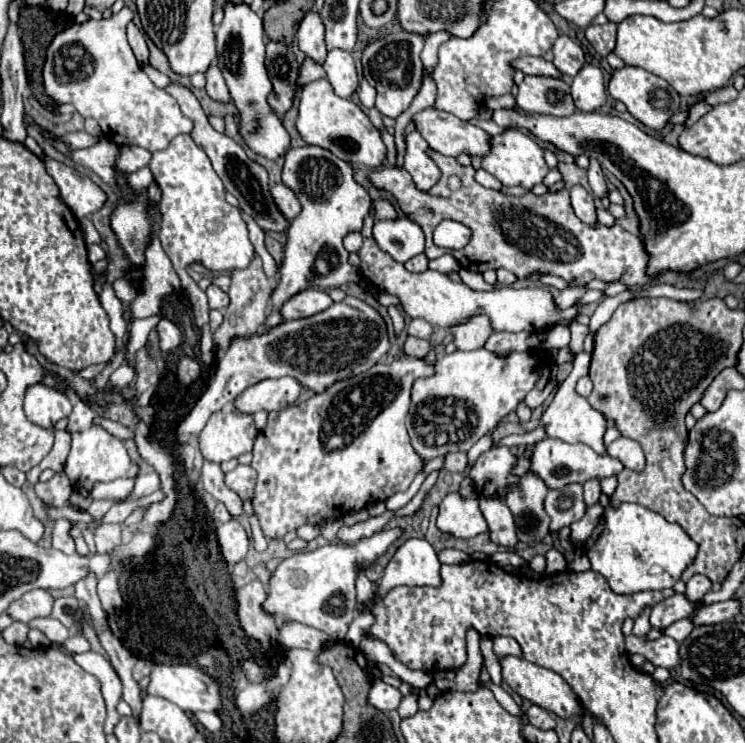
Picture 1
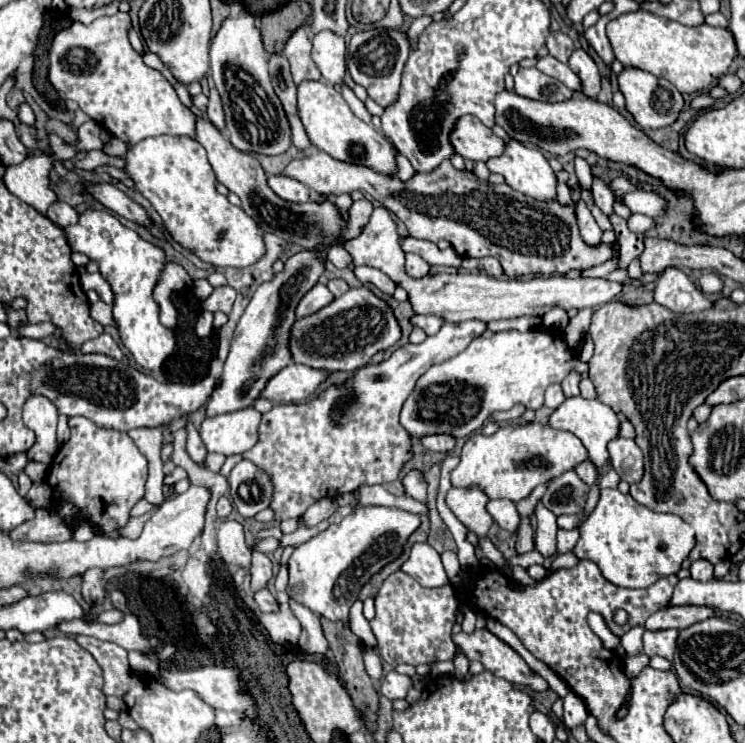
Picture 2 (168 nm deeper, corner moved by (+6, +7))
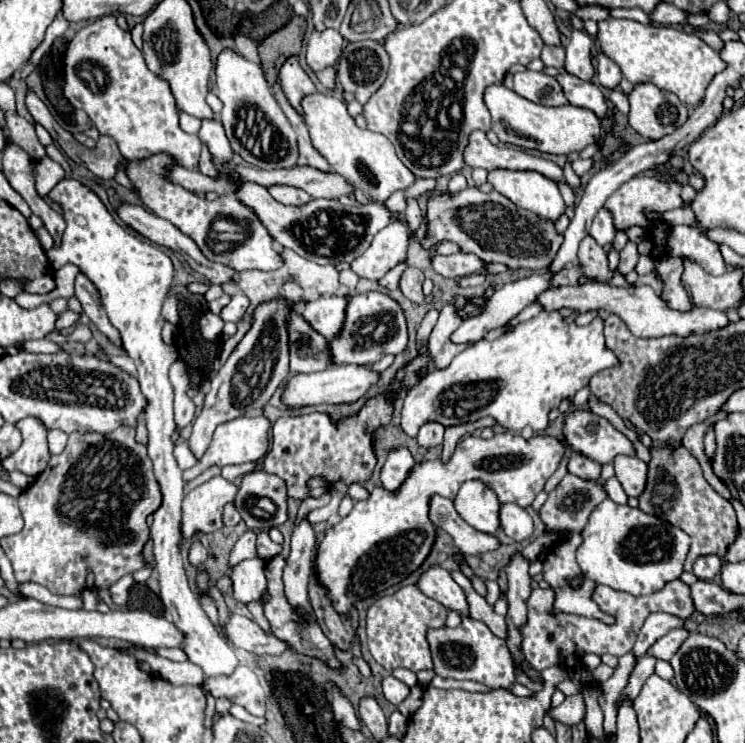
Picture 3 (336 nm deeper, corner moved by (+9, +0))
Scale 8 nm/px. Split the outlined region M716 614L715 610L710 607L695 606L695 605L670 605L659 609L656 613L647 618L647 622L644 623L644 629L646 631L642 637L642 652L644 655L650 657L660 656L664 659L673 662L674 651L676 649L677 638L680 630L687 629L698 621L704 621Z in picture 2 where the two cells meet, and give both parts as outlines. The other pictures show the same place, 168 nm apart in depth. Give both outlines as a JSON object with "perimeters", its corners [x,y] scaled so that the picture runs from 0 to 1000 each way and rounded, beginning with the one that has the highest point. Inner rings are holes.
{"perimeters":[[[[899,814],[885,820],[868,832],[864,838],[867,849],[889,849],[893,847],[922,847],[937,836],[945,836],[961,826],[953,817],[933,814]]],[[[913,848],[866,849],[862,857],[862,878],[872,884],[886,883],[903,891]]]]}

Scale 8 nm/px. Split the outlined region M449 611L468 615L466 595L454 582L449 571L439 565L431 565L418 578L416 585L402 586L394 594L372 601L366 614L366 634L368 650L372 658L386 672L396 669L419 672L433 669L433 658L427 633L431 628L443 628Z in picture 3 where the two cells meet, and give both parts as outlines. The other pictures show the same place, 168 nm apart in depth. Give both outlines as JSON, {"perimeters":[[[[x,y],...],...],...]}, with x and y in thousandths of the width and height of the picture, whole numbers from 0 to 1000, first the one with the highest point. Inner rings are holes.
{"perimeters":[[[[579,760],[564,774],[558,789],[562,797],[588,808],[591,813],[601,818],[601,822],[615,824],[617,830],[628,828],[626,801],[596,763]]],[[[558,787],[540,789],[529,799],[499,809],[491,826],[491,853],[494,875],[499,886],[518,904],[526,907],[532,900],[562,904],[581,900],[581,886],[573,852],[579,845],[595,845],[599,840],[601,818],[588,808],[561,795]]]]}

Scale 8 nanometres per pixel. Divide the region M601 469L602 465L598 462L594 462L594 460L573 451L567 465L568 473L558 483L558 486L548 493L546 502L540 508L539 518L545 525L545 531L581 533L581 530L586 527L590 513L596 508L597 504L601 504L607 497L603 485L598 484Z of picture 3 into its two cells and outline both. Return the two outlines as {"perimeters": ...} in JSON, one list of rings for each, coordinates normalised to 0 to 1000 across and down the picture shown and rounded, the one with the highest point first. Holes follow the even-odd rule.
{"perimeters":[[[[769,607],[768,615],[764,616],[761,633],[764,638],[776,641],[780,646],[791,646],[803,649],[807,638],[808,626],[792,616],[787,616],[781,611]]],[[[758,638],[749,654],[736,664],[733,676],[725,684],[723,697],[732,707],[732,715],[750,715],[757,717],[776,716],[787,709],[787,704],[792,696],[792,690],[800,684],[801,678],[807,678],[813,672],[815,666],[811,664],[809,653],[799,647],[780,646],[770,638]]]]}

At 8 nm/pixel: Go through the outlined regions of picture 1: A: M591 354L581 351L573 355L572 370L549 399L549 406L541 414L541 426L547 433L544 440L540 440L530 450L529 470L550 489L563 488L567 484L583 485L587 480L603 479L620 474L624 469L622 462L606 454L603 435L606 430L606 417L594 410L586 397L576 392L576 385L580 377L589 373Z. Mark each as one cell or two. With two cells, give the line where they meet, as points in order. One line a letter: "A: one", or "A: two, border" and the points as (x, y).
A: two, border (547, 437), (554, 437), (566, 442), (585, 443), (600, 454), (605, 453)

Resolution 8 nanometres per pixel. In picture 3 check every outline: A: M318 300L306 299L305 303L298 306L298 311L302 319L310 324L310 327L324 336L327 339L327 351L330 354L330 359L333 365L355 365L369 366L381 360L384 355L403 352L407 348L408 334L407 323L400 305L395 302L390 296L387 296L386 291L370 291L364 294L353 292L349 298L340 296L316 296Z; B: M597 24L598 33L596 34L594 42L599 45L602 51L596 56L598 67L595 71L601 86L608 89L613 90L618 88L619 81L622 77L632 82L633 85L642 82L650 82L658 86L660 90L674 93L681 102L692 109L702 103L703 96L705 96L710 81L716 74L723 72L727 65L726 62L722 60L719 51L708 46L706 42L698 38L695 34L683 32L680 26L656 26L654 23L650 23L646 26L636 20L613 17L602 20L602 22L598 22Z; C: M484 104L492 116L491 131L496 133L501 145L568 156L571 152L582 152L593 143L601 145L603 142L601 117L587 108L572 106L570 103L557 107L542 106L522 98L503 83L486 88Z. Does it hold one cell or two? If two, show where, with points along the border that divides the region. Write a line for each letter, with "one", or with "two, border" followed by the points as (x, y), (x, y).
A: two, border (347, 299), (341, 327), (334, 337), (327, 339)
B: two, border (600, 51), (603, 51), (618, 66), (623, 76)
C: one

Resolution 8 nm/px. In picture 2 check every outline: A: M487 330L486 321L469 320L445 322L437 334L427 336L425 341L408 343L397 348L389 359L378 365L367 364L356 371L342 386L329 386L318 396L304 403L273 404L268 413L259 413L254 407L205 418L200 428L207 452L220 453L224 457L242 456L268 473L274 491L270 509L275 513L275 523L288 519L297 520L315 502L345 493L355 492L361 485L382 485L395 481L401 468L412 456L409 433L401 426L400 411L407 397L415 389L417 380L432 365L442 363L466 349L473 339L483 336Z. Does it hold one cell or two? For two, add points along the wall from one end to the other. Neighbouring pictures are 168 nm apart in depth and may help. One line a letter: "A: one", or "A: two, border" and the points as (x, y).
A: two, border (262, 414), (257, 430), (257, 441), (242, 456)

